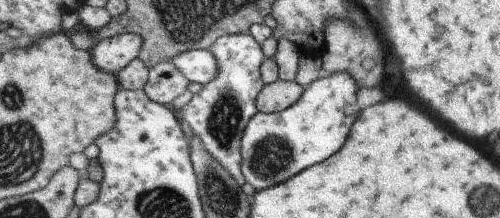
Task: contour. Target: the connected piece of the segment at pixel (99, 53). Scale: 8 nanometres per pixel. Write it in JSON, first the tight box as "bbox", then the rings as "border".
{"bbox":[91,33,143,74],"border":[[[125,33],[98,41],[91,48],[93,64],[109,74],[118,74],[139,57],[143,38],[139,34]]]}

